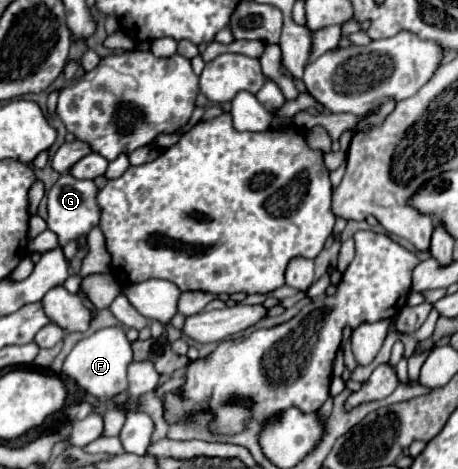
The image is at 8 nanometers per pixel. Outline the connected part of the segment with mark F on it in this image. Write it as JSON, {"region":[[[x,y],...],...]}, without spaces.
{"region":[[[112,326],[112,328],[102,328],[86,338],[82,338],[72,352],[66,356],[62,374],[74,378],[78,386],[92,396],[98,396],[102,400],[110,400],[114,394],[124,392],[128,388],[126,382],[126,368],[132,362],[132,348],[130,342],[126,340],[124,328],[122,326]]]}

